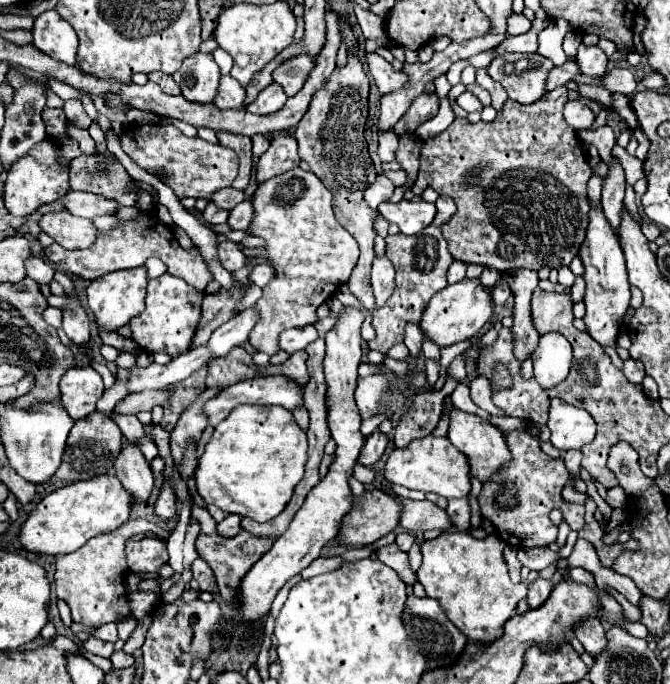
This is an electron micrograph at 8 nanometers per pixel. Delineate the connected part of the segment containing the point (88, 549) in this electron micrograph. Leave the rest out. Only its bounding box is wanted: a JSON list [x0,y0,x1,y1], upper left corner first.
[55,519,169,627]

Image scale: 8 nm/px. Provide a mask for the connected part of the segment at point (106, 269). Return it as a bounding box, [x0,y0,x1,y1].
[45,191,213,291]

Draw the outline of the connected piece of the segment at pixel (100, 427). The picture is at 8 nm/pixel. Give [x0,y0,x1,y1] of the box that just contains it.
[55,411,123,483]

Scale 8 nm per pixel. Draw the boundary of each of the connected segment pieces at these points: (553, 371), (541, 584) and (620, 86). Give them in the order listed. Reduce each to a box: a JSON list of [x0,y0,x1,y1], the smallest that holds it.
[[533,333,573,389],[527,579,553,609],[601,67,637,95]]

